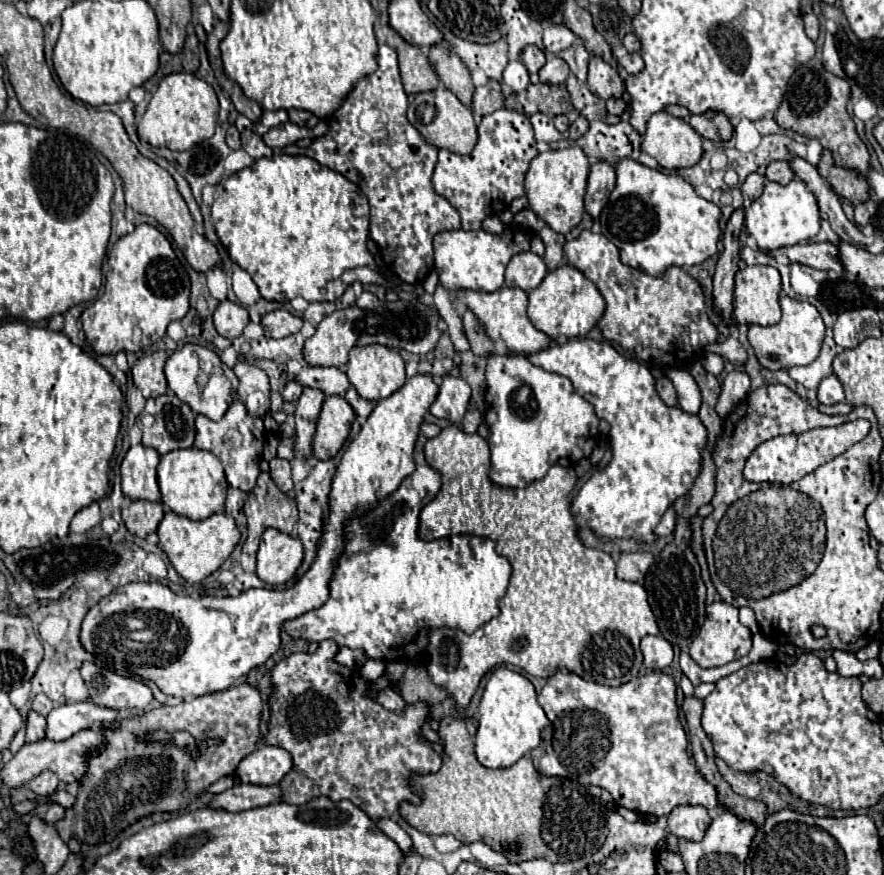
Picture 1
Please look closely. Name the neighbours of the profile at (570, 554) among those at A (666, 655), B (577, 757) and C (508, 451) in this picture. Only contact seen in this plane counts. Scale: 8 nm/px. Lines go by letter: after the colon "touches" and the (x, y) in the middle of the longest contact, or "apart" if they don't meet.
A: touches (640, 648)
B: touches (594, 681)
C: touches (517, 487)

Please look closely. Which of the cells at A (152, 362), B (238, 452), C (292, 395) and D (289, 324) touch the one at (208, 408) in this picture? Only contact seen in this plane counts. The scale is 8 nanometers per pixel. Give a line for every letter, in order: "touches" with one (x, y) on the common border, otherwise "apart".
A: touches (164, 372)
B: touches (221, 417)
C: apart
D: apart

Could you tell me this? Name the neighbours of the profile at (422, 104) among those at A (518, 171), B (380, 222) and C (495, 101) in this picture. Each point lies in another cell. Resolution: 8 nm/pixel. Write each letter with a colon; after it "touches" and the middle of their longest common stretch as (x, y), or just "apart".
A: touches (470, 150)
B: touches (416, 128)
C: touches (473, 113)

